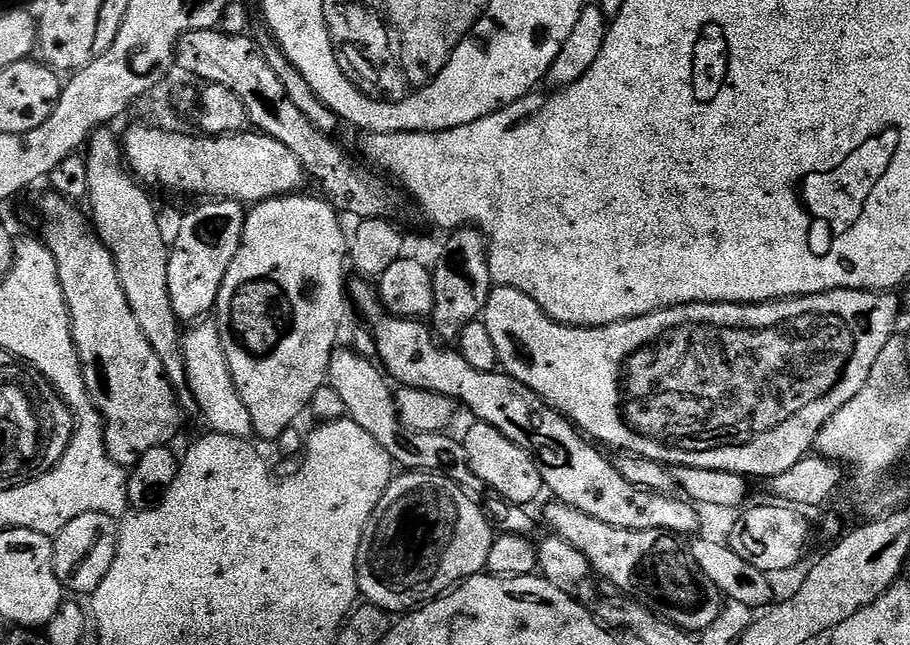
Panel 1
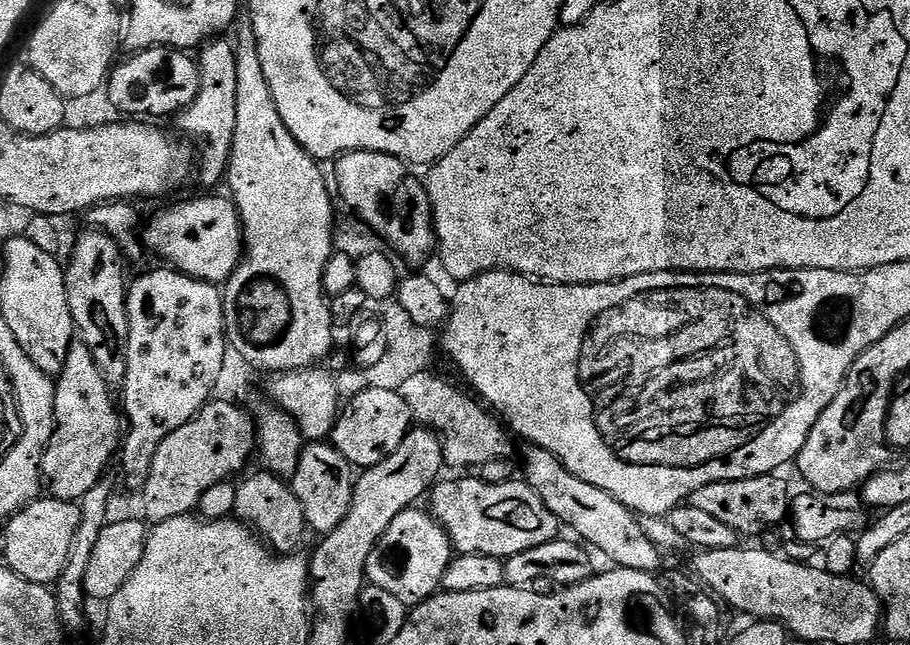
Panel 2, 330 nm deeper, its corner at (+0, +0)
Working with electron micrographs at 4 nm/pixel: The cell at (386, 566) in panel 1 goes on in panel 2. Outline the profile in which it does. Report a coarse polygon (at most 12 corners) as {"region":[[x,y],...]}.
{"region":[[413,506],[368,559],[367,579],[409,606],[441,591],[454,555]]}

